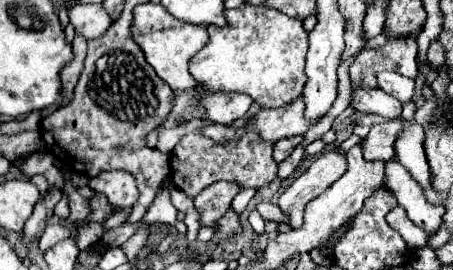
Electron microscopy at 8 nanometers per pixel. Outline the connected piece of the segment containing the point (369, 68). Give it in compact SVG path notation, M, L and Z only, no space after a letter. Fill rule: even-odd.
M394 36L382 48L364 50L349 67L352 86L376 88L376 74L380 70L394 70L408 78L416 78L416 38L412 36Z

